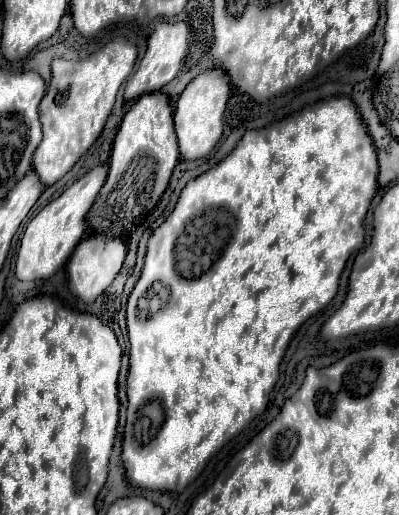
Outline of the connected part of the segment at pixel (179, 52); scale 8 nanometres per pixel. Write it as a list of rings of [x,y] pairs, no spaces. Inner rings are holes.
[[[160,22],[156,26],[154,34],[148,38],[148,50],[146,50],[138,70],[134,72],[134,76],[126,84],[124,98],[126,100],[136,100],[146,92],[160,90],[164,84],[168,84],[178,74],[186,52],[188,52],[188,24],[186,22],[176,22],[176,24]]]

